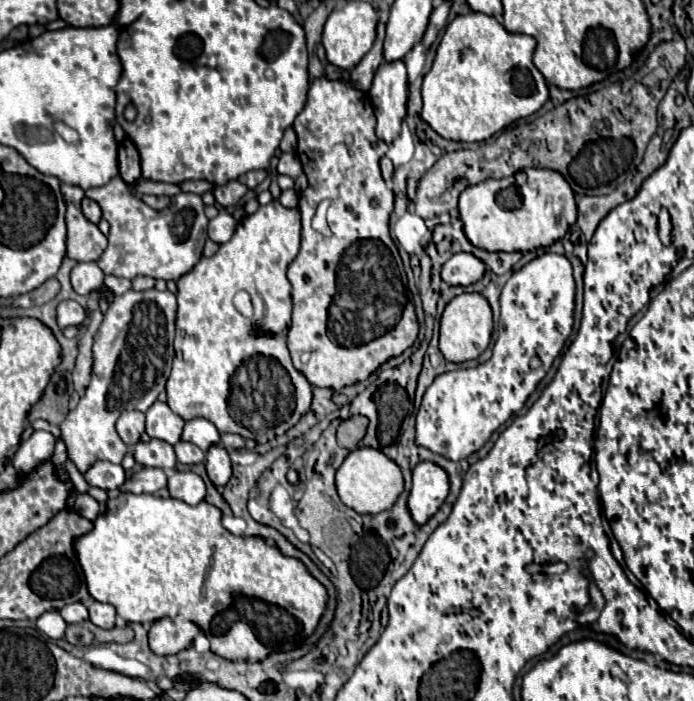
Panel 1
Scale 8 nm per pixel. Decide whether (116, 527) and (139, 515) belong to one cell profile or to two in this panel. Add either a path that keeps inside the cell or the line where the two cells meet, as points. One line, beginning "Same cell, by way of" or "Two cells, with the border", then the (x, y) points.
Same cell, by way of (125, 512)

